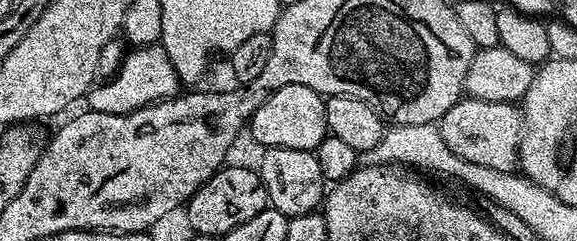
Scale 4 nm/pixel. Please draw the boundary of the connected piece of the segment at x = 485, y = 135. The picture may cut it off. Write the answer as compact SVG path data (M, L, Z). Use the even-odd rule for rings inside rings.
M463 96L454 106L447 108L439 129L443 140L447 140L447 146L471 164L484 164L487 168L499 168L501 172L518 169L523 133L523 110L520 105Z

